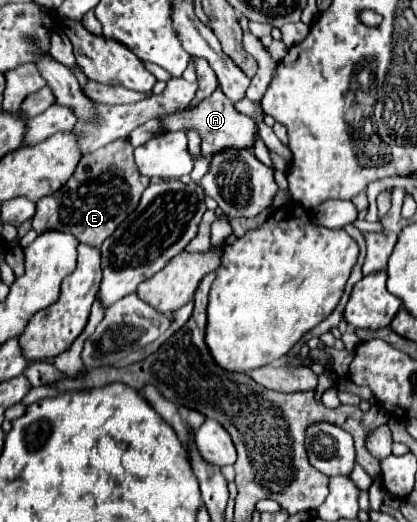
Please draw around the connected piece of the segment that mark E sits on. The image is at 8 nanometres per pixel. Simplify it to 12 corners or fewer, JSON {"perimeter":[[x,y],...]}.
{"perimeter":[[129,138],[83,156],[31,226],[99,248],[149,178]]}

